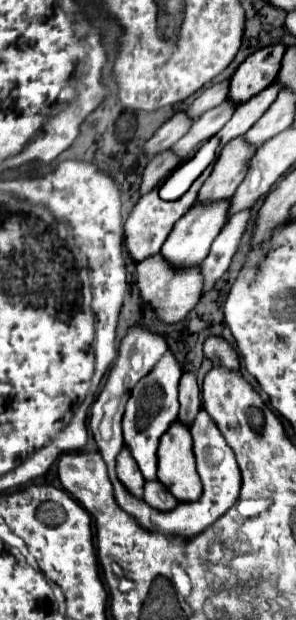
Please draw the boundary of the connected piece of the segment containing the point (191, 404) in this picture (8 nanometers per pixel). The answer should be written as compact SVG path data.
M196 371L182 373L180 379L180 413L178 419L184 423L192 423L200 409L200 385L196 379Z

